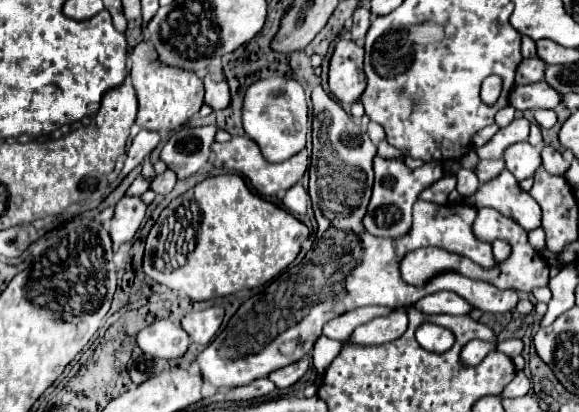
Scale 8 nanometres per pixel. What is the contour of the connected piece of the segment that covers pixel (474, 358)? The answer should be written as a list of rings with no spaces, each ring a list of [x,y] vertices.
[[[474,339],[470,341],[464,349],[462,349],[462,361],[466,365],[476,365],[480,363],[490,351],[494,351],[494,343],[488,343],[488,341],[480,341],[480,339]]]

